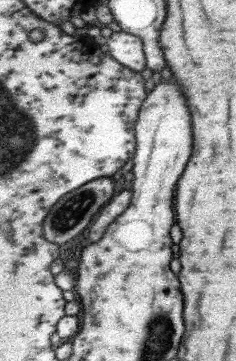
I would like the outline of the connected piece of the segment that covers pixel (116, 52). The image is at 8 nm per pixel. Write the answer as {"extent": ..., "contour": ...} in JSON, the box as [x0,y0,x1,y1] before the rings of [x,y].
{"extent":[104,31,145,72],"contour":[[[124,31],[111,32],[104,38],[107,53],[122,66],[141,72],[145,67],[145,56],[140,39]]]}

